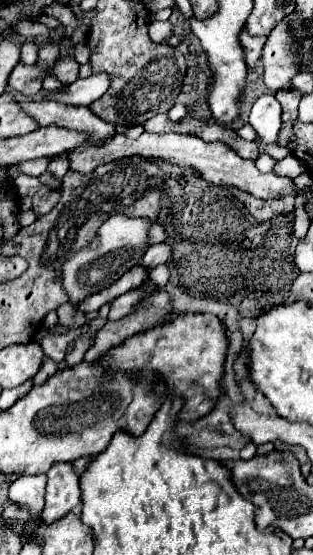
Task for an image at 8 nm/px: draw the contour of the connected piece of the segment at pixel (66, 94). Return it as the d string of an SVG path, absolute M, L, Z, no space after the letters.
M92 73L86 79L76 79L72 85L64 87L62 91L56 91L50 95L52 101L60 101L66 105L90 105L100 95L106 93L110 87L110 75L108 73Z

